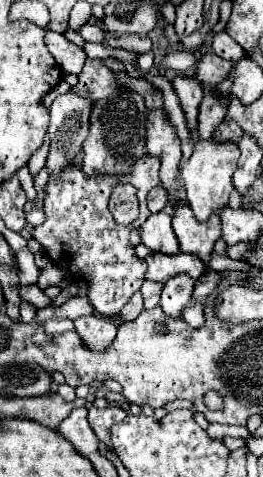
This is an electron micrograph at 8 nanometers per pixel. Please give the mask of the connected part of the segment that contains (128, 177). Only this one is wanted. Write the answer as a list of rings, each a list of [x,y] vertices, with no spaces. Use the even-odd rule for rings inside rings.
[[[141,156],[133,162],[133,168],[129,174],[121,174],[123,182],[131,182],[137,188],[137,198],[141,204],[141,216],[137,222],[129,226],[119,226],[113,222],[113,216],[107,208],[113,176],[85,176],[79,166],[69,164],[57,180],[49,178],[45,186],[45,222],[35,226],[31,236],[41,244],[43,252],[63,270],[69,270],[75,280],[83,280],[89,284],[87,298],[95,306],[95,310],[101,316],[111,316],[113,312],[119,312],[129,298],[141,288],[145,280],[147,264],[145,260],[137,258],[135,246],[129,240],[129,234],[133,228],[143,224],[147,216],[151,214],[145,198],[147,192],[157,186],[159,180],[159,166],[161,160],[155,156]]]

